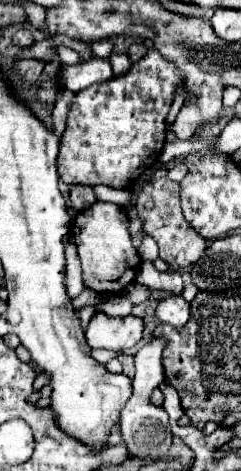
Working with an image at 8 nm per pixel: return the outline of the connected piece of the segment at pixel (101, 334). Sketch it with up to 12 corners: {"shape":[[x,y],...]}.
{"shape":[[96,312],[86,338],[92,348],[128,350],[140,342],[138,316]]}

